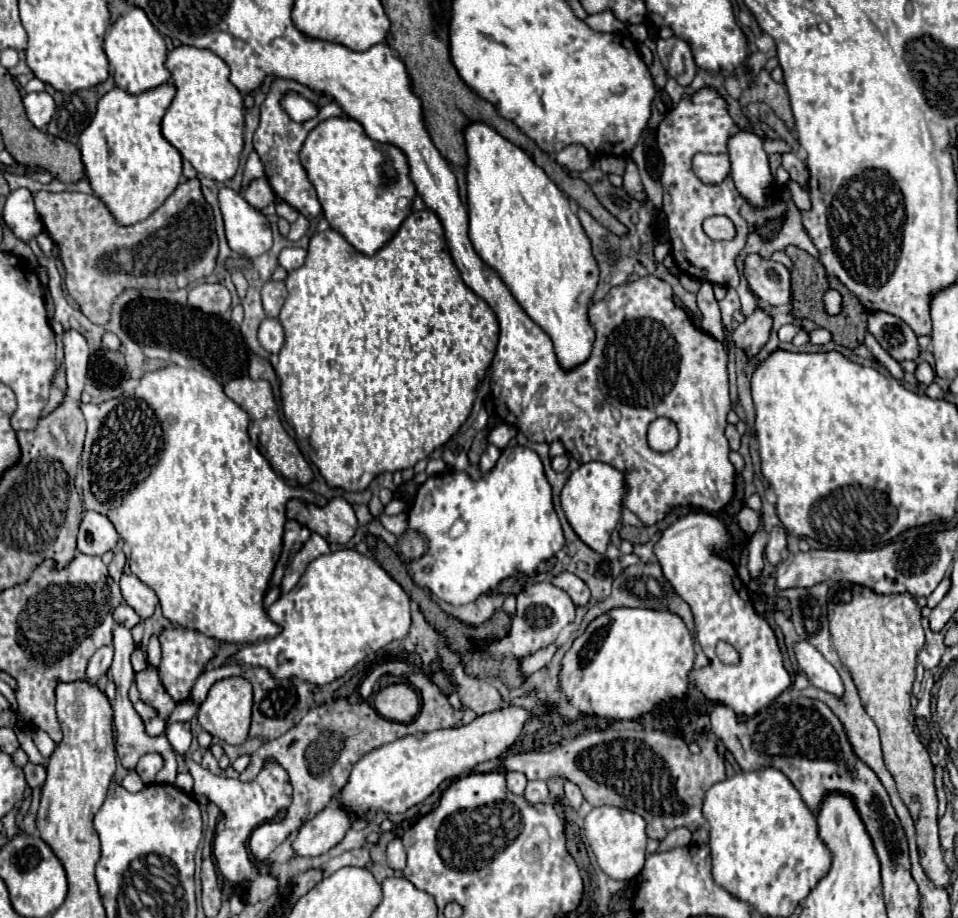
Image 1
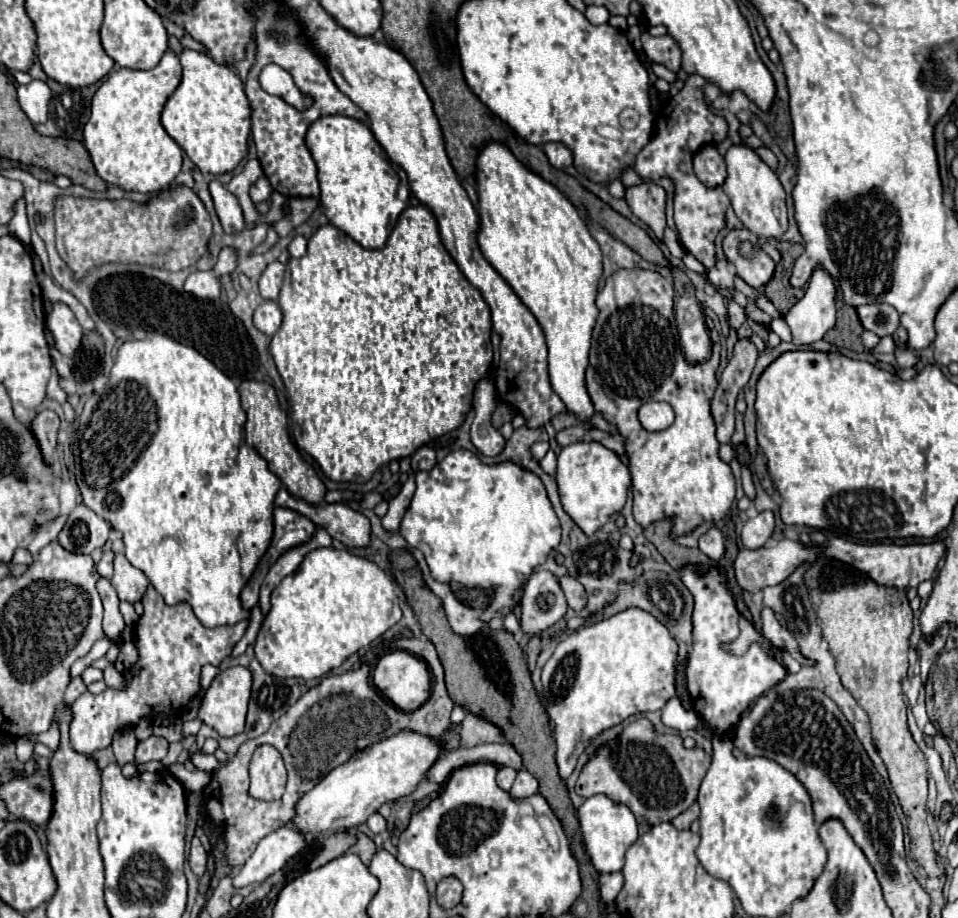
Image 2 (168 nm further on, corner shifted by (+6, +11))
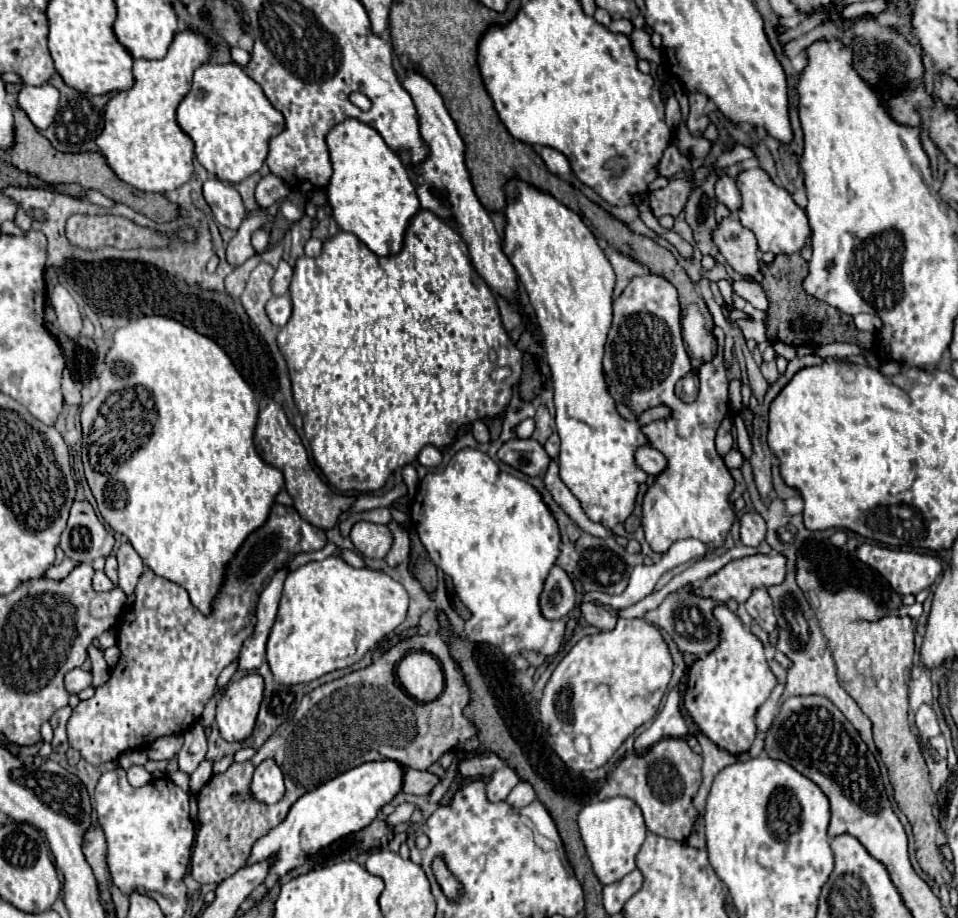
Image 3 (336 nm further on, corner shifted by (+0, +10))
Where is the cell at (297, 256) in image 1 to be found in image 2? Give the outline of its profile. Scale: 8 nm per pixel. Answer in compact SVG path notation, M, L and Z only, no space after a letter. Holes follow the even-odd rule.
M294 236L292 242L290 242L290 246L288 246L288 250L290 250L290 254L292 254L294 258L304 256L304 254L306 254L306 238L302 238L302 236Z

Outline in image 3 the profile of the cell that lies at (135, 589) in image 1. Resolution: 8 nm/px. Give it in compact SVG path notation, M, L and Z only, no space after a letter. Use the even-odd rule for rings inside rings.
M122 543L116 553L118 557L118 587L130 597L144 573L144 563L130 543Z

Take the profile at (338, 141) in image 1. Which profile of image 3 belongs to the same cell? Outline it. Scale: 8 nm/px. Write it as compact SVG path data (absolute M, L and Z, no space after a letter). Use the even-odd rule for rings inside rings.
M356 119L334 125L326 135L326 145L334 169L326 191L336 223L340 229L354 233L376 255L396 255L402 249L410 219L420 209L416 187L410 181L406 165L376 129Z

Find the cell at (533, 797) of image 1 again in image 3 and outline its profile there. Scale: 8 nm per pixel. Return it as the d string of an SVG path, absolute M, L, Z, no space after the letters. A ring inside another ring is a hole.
M522 779L522 781L510 791L510 795L506 797L506 801L508 801L512 807L516 807L516 809L530 805L534 799L536 799L536 791L534 791L532 785L528 785L528 781L524 781L524 779Z

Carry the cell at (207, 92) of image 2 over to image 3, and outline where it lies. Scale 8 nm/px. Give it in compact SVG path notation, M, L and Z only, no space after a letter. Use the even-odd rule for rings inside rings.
M204 63L194 71L192 89L178 107L178 125L192 139L196 159L208 173L238 183L262 167L268 155L268 139L282 131L284 117L240 65Z

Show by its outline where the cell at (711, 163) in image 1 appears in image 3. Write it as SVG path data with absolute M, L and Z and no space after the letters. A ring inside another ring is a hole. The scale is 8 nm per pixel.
M720 171L714 191L716 191L716 201L724 203L732 213L736 213L736 209L740 207L740 191L736 187L736 181L728 177L724 171Z

